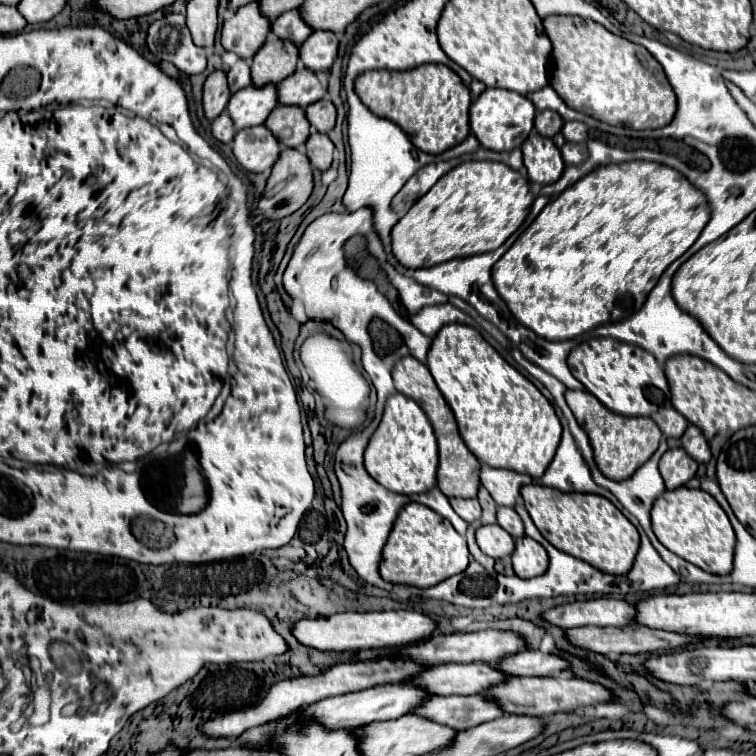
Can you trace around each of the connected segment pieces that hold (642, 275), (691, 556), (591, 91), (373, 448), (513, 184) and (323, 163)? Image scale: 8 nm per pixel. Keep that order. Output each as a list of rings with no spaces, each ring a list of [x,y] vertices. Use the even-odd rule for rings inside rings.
[[[627,161],[627,163],[603,165],[595,171],[591,171],[589,175],[581,177],[573,187],[567,187],[557,199],[553,199],[545,205],[545,209],[537,215],[537,219],[517,237],[517,241],[511,245],[511,249],[493,265],[493,271],[491,271],[493,283],[521,325],[529,327],[531,331],[535,331],[537,335],[541,335],[549,341],[573,339],[599,325],[617,323],[617,321],[633,315],[635,311],[639,311],[641,305],[645,303],[645,297],[655,287],[657,279],[661,277],[661,273],[695,243],[695,239],[701,235],[707,221],[709,221],[709,203],[707,203],[705,195],[701,191],[697,191],[679,171],[673,171],[673,169],[653,163],[653,161]]]
[[[689,487],[665,491],[651,509],[651,521],[655,535],[671,553],[715,575],[727,575],[731,571],[735,531],[727,513],[707,491]]]
[[[545,17],[543,27],[553,43],[549,85],[567,107],[609,125],[657,129],[667,125],[677,109],[677,97],[657,59],[641,45],[613,35],[603,25],[571,17]]]
[[[395,393],[387,399],[383,419],[365,449],[365,469],[383,487],[413,495],[431,489],[437,479],[437,439],[423,409],[409,397]]]
[[[467,161],[441,177],[393,227],[395,259],[411,269],[431,267],[455,257],[495,251],[529,215],[533,195],[527,179],[503,163]]]
[[[311,131],[305,145],[307,145],[307,157],[311,165],[319,171],[327,171],[333,161],[333,151],[335,151],[331,139],[327,135],[321,135],[319,131]]]

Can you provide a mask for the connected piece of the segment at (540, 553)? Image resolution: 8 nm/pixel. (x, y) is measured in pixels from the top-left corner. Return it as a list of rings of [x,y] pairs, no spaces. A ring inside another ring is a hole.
[[[521,537],[515,541],[515,551],[513,551],[513,569],[519,577],[537,577],[545,573],[549,563],[547,551],[543,549],[541,543],[537,543],[531,537]]]

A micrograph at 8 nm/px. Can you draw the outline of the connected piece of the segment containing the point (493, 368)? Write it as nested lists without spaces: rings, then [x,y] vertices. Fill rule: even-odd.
[[[459,323],[445,325],[431,343],[427,367],[455,413],[465,445],[481,463],[525,475],[531,473],[535,479],[545,473],[561,439],[561,423],[555,409],[477,329]]]

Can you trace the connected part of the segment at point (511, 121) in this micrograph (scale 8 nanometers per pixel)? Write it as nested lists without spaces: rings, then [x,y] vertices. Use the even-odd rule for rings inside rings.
[[[485,89],[469,109],[469,127],[483,147],[491,151],[513,151],[531,133],[533,117],[535,107],[527,97],[507,89]]]

